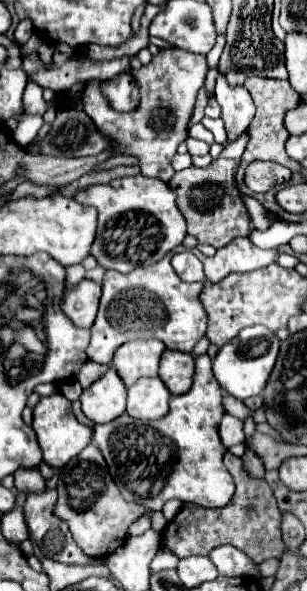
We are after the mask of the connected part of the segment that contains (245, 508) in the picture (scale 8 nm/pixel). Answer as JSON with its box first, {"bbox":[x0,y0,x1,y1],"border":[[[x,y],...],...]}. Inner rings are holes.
{"bbox":[165,452,285,564],"border":[[[231,452],[225,454],[225,466],[235,478],[235,496],[223,508],[203,508],[195,504],[183,504],[181,512],[169,522],[165,530],[165,544],[177,558],[187,556],[209,556],[217,546],[231,544],[237,550],[245,552],[255,564],[261,564],[267,558],[281,558],[285,554],[285,544],[281,538],[281,512],[277,508],[275,496],[265,480],[251,478],[241,464],[241,458]]]}

